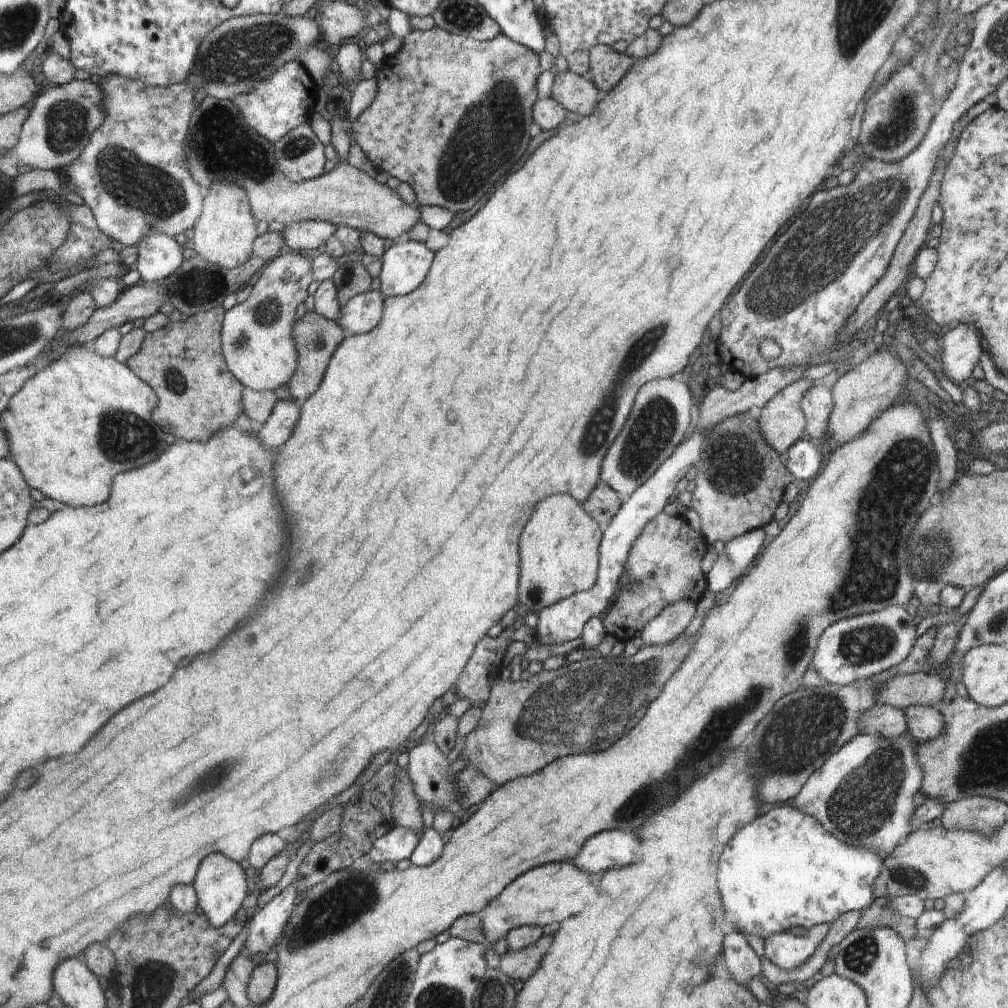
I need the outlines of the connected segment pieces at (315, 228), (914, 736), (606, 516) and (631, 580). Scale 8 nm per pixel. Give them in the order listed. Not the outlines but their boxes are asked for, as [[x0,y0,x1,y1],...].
[[282,221,336,251],[904,705,944,744],[582,484,623,530],[602,511,708,643]]

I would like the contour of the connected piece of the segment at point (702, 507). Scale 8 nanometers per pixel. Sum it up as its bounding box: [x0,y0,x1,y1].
[689,413,795,544]

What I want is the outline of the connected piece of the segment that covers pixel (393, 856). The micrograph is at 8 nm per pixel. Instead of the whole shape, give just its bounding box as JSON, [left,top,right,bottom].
[369,826,421,864]

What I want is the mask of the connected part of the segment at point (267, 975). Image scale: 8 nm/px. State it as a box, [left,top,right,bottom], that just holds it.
[246,958,279,1005]

